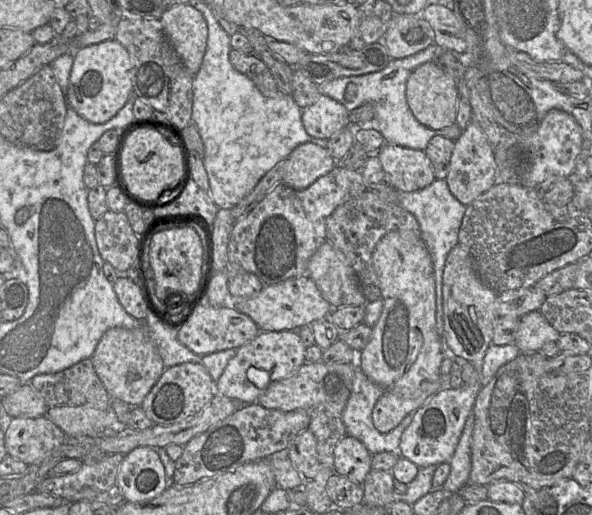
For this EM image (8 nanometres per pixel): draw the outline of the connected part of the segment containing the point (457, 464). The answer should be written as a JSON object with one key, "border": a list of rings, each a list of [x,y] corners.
{"border":[[[473,412],[467,419],[457,448],[450,460],[450,474],[443,485],[443,489],[449,493],[457,493],[468,484],[471,463],[471,440],[474,428]]]}

